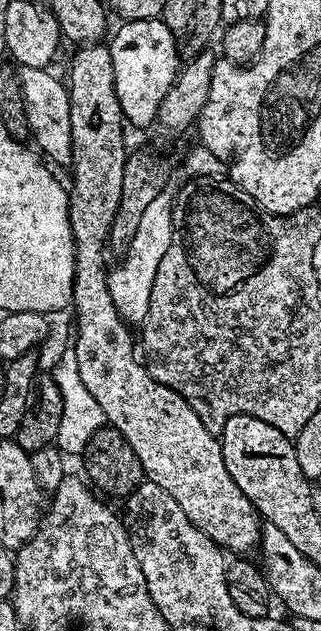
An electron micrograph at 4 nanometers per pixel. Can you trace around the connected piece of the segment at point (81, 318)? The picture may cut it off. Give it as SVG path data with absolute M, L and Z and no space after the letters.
M107 44L81 45L75 50L72 66L66 76L68 91L68 118L70 119L70 135L72 136L72 185L68 195L68 218L76 244L76 275L74 277L74 295L72 305L76 309L76 362L78 375L98 399L98 407L102 407L104 420L109 426L117 429L125 436L126 442L138 455L138 460L144 468L144 476L154 482L182 511L186 511L186 519L207 535L221 550L232 555L248 555L260 544L262 518L256 508L242 495L238 483L230 479L230 471L226 471L226 463L222 459L220 442L217 434L208 430L198 419L194 407L178 395L170 387L158 383L148 372L148 366L139 356L132 354L133 330L120 318L114 307L114 299L110 299L108 290L109 270L104 269L104 255L109 244L111 224L114 223L115 212L118 211L122 194L123 172L130 154L129 147L124 146L124 129L126 122L120 100L114 87L114 63L112 50Z

